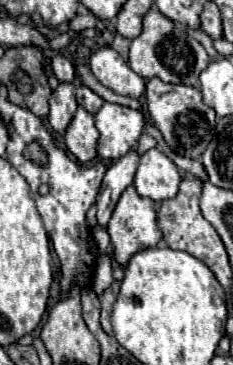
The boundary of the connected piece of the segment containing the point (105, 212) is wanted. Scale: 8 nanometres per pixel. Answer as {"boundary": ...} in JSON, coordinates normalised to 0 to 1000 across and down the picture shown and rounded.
{"boundary":[[[554,416],[554,427],[528,427],[519,438],[485,444],[451,482],[442,482],[442,499],[433,499],[433,521],[416,532],[416,608],[425,619],[451,630],[459,625],[459,608],[502,564],[502,548],[511,537],[528,532],[528,521],[545,510],[571,504],[571,482],[579,482],[579,466],[588,466],[588,449],[597,449],[597,427],[571,416]]]}

